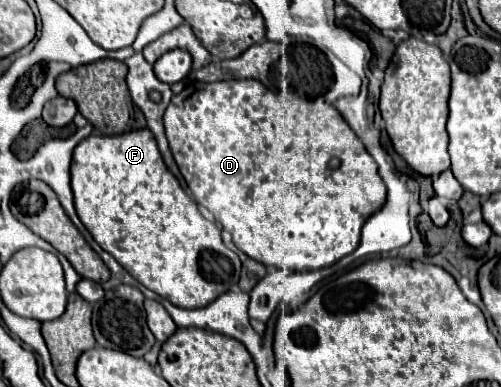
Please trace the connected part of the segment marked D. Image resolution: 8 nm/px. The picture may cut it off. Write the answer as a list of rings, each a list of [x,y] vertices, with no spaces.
[[[230,79],[218,83],[190,81],[182,93],[172,97],[164,113],[164,127],[166,127],[170,151],[182,173],[182,179],[178,181],[182,189],[195,201],[202,215],[219,227],[223,243],[227,248],[238,247],[240,251],[244,251],[248,257],[252,257],[262,265],[274,265],[290,271],[312,271],[312,269],[330,267],[334,261],[342,259],[344,255],[352,253],[352,249],[356,249],[356,245],[360,243],[360,229],[366,217],[376,213],[376,209],[380,209],[380,205],[384,205],[386,201],[386,185],[378,175],[378,167],[374,159],[368,155],[368,151],[364,149],[362,141],[354,135],[350,125],[342,119],[334,103],[335,101],[328,103],[322,97],[306,99],[306,97],[296,96],[296,93],[274,93],[268,91],[264,85],[260,85],[260,81],[256,79]]]

